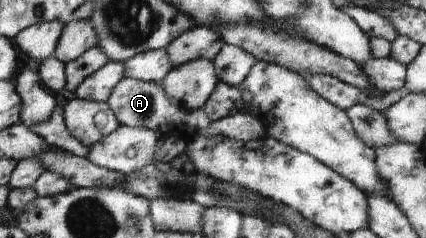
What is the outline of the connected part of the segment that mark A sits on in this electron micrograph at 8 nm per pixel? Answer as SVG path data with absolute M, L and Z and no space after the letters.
M125 77L117 84L107 104L114 111L117 122L130 127L145 127L154 130L161 139L177 136L184 140L194 140L197 136L204 135L210 126L210 117L204 109L189 111L166 96L162 85L131 77Z

